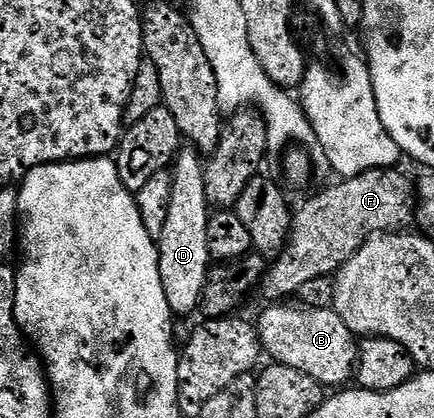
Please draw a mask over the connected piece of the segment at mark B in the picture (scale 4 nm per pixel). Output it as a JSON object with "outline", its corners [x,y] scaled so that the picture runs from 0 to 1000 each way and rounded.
{"outline":[[[666,727],[620,732],[599,766],[592,766],[592,792],[608,844],[613,849],[618,844],[624,852],[620,856],[636,868],[680,880],[689,890],[703,890],[749,928],[760,926],[760,919],[797,921],[802,916],[797,909],[806,911],[816,902],[818,876],[827,866],[827,823],[818,797],[804,789],[804,780],[795,780],[795,770],[786,770],[786,761],[767,742],[682,734],[671,737]]]}

